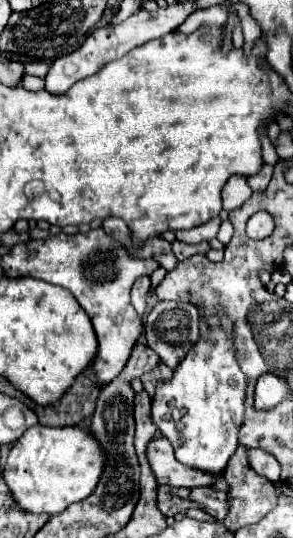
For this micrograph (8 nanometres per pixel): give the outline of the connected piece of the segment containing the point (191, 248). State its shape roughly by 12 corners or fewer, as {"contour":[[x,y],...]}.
{"contour":[[173,242],[177,260],[187,260],[193,254],[207,254],[209,244]]}

